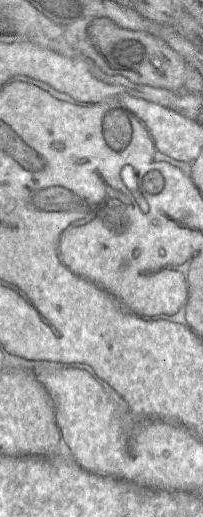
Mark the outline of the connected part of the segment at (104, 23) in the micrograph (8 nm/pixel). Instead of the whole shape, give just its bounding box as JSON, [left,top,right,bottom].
[60,17,186,91]

